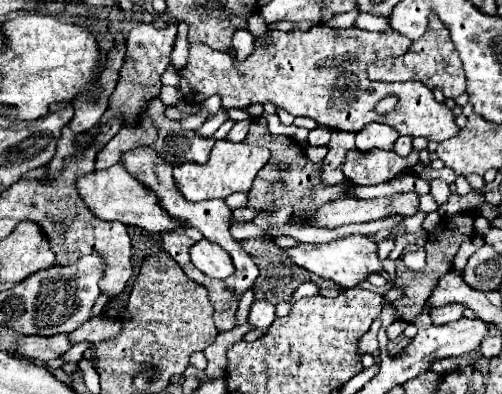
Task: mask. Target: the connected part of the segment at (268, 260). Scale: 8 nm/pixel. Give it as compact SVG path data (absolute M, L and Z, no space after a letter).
M250 238L250 240L242 240L240 242L242 248L252 256L254 264L258 268L264 268L264 272L256 278L256 286L254 286L254 300L266 300L270 304L278 304L280 300L290 300L292 292L304 284L304 282L314 282L320 288L334 288L336 284L330 280L324 280L320 276L312 276L312 272L304 272L304 268L296 268L292 264L292 260L288 260L288 256L284 256L284 252L270 240L266 238Z

